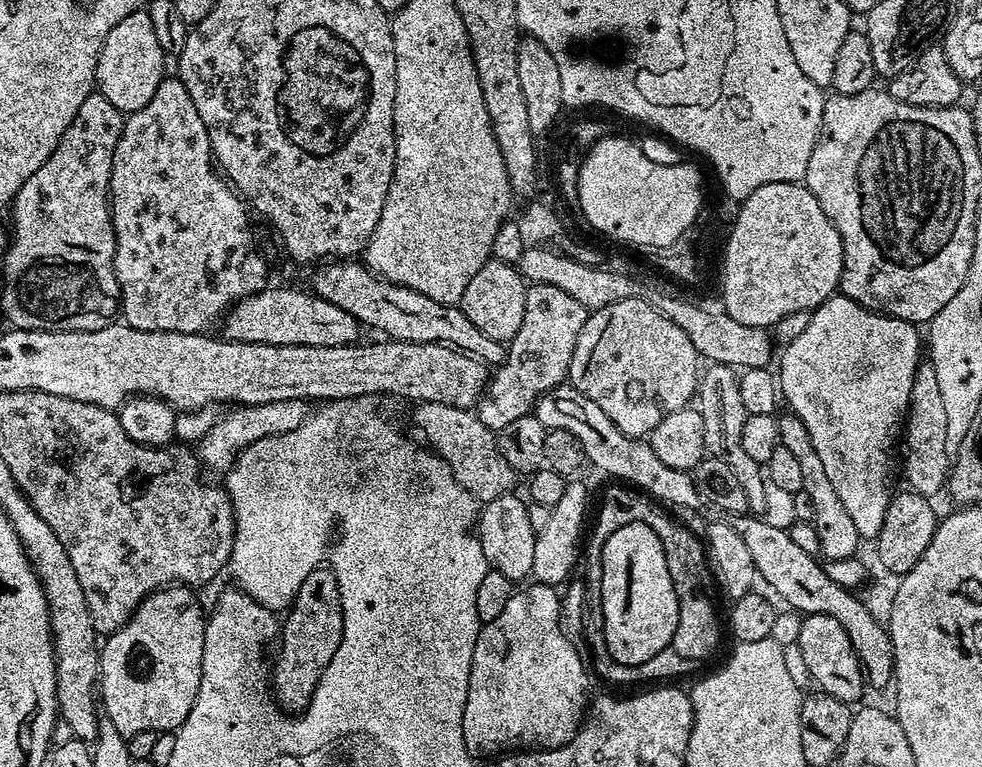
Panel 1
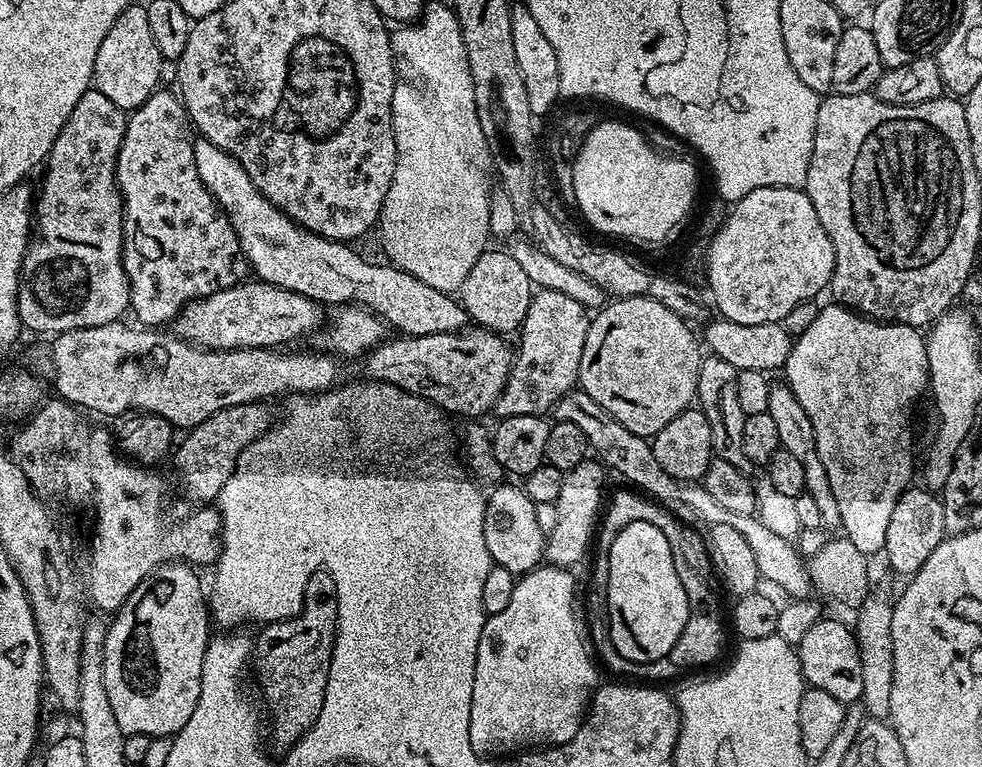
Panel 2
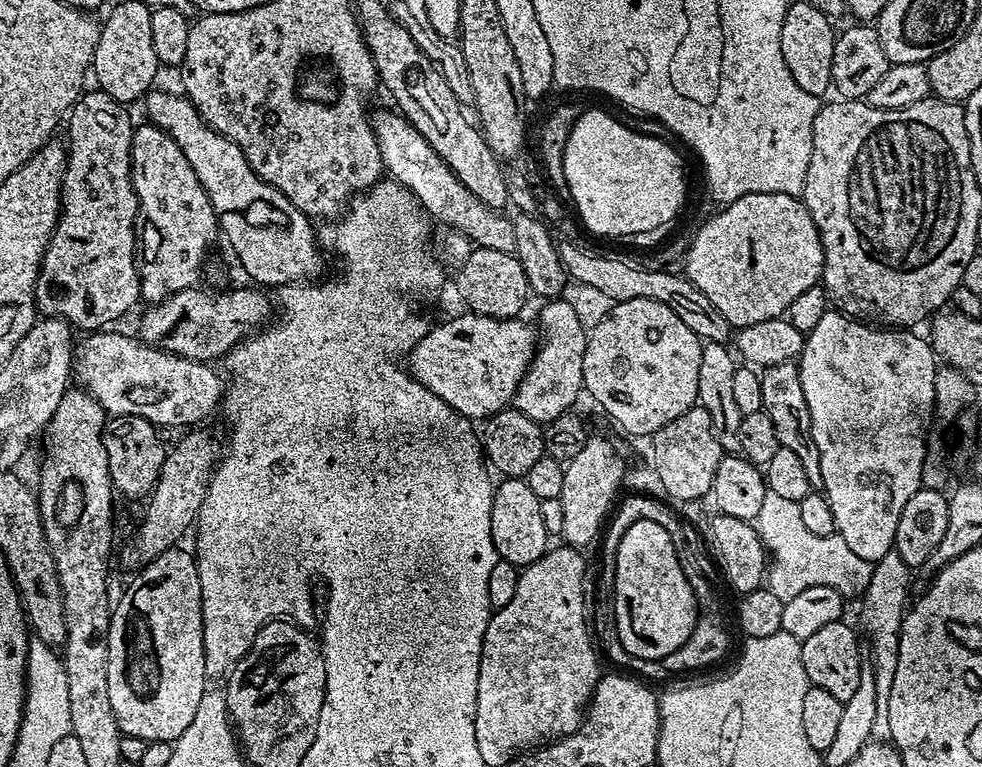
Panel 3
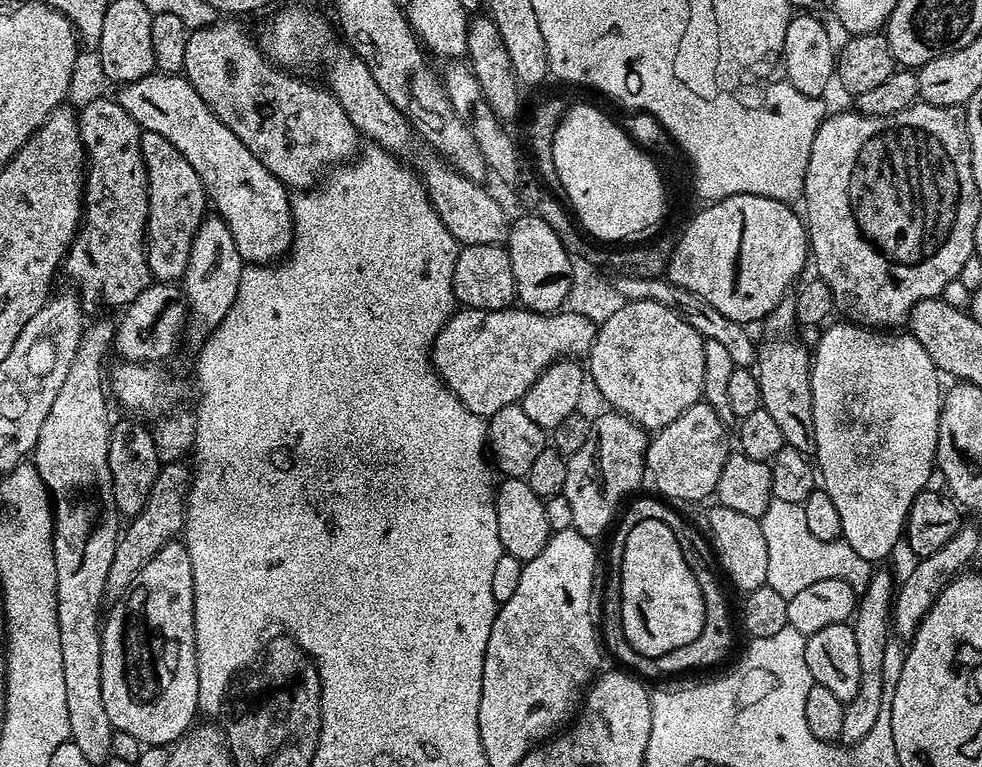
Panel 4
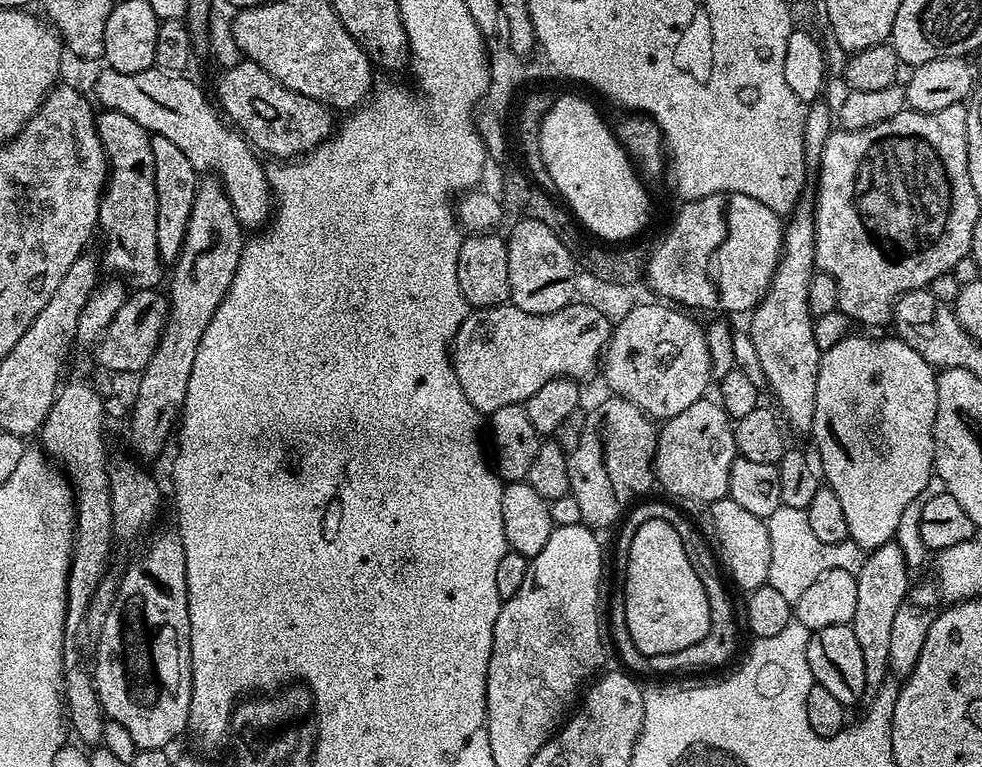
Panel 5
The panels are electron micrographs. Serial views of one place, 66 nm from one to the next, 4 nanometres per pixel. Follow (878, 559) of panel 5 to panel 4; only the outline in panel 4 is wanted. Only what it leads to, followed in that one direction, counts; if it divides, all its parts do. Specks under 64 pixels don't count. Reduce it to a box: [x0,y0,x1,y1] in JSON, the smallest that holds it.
[839,571,894,746]

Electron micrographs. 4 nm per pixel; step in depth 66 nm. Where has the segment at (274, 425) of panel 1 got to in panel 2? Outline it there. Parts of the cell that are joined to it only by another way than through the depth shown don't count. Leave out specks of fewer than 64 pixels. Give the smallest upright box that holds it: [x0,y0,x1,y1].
[174,402,274,502]

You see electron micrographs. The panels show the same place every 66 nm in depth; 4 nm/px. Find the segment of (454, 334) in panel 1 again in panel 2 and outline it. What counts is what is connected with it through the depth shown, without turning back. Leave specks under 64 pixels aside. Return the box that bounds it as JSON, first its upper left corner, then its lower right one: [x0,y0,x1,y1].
[192,138,469,336]

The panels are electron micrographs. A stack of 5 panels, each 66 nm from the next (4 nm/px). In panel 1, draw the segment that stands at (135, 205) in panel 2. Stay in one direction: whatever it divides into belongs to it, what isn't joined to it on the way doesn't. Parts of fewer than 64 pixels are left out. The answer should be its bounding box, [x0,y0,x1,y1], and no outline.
[108,78,269,333]

